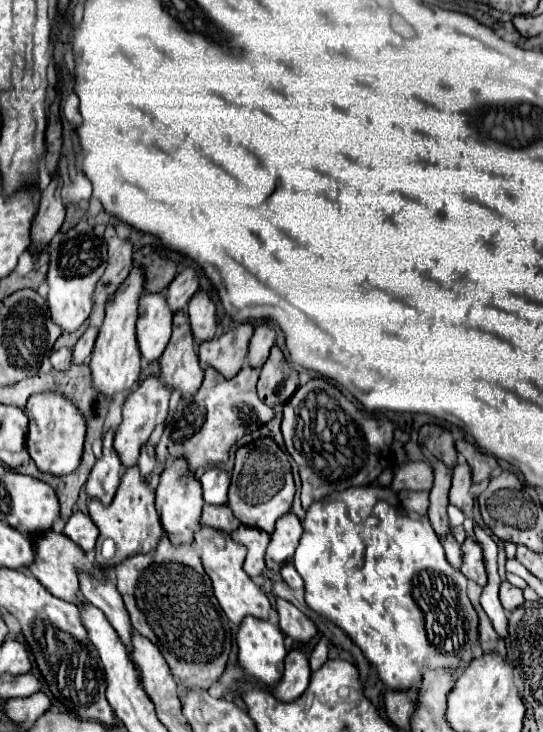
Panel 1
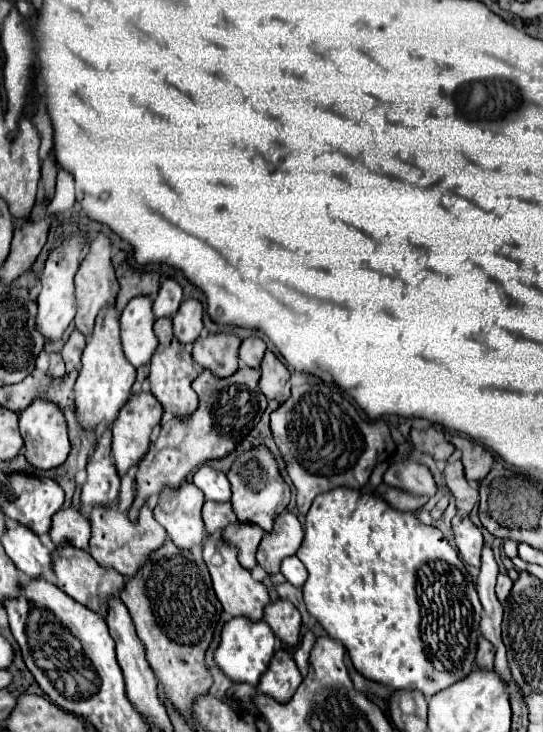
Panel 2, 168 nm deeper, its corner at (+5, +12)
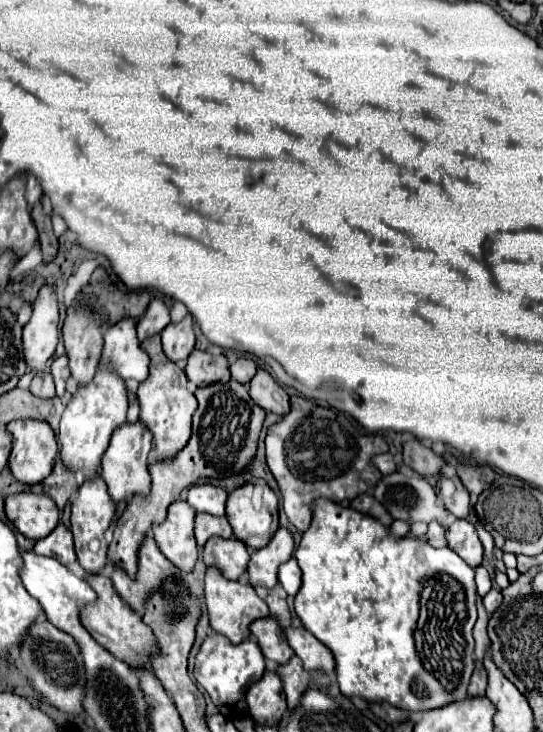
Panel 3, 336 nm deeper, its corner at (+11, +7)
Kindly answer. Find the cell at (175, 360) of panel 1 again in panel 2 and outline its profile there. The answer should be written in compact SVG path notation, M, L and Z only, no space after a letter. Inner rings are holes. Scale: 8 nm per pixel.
M159 318L155 322L155 336L159 338L159 346L151 358L151 372L149 372L149 384L151 384L151 394L161 402L163 410L171 412L175 418L185 420L187 416L191 416L197 406L197 394L191 390L191 382L197 378L197 368L195 362L191 358L191 354L187 352L187 348L183 344L179 344L179 340L175 340L173 336L173 326L171 326L171 318Z

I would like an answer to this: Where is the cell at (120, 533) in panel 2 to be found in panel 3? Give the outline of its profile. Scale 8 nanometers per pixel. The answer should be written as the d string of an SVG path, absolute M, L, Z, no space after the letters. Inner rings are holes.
M151 535L145 537L137 553L137 575L135 577L129 577L121 567L113 565L111 561L107 563L107 569L111 569L113 587L129 605L133 605L135 611L141 611L145 595L151 589L157 589L157 585L161 585L161 581L169 577L171 573L173 575L177 573L171 561L161 553L161 549L157 549L157 543Z

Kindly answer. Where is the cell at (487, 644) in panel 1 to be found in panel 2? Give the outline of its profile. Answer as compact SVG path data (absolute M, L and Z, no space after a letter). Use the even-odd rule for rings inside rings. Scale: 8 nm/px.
M479 638L479 648L477 648L477 668L493 670L493 656L495 656L495 650L491 648L491 642L485 640L485 638Z

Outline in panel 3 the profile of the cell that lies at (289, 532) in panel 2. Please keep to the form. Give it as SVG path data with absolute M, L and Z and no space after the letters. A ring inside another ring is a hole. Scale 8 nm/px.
M279 527L269 545L251 551L251 561L249 561L249 583L253 587L263 585L267 589L277 585L277 569L285 561L289 561L293 555L293 535L289 529Z

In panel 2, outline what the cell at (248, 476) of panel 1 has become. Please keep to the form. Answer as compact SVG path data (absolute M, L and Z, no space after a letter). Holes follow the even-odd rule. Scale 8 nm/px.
M259 446L259 448L253 448L241 454L231 466L227 478L233 488L231 504L233 504L233 512L237 514L239 522L251 522L251 524L261 526L265 532L271 532L275 518L287 508L289 494L291 494L289 486L283 482L279 474L273 454L265 446Z

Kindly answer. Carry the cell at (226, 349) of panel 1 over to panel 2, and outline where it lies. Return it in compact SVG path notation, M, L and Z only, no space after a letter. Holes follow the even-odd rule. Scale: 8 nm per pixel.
M209 334L193 342L193 360L211 374L225 378L237 370L237 350L241 340L235 334Z

